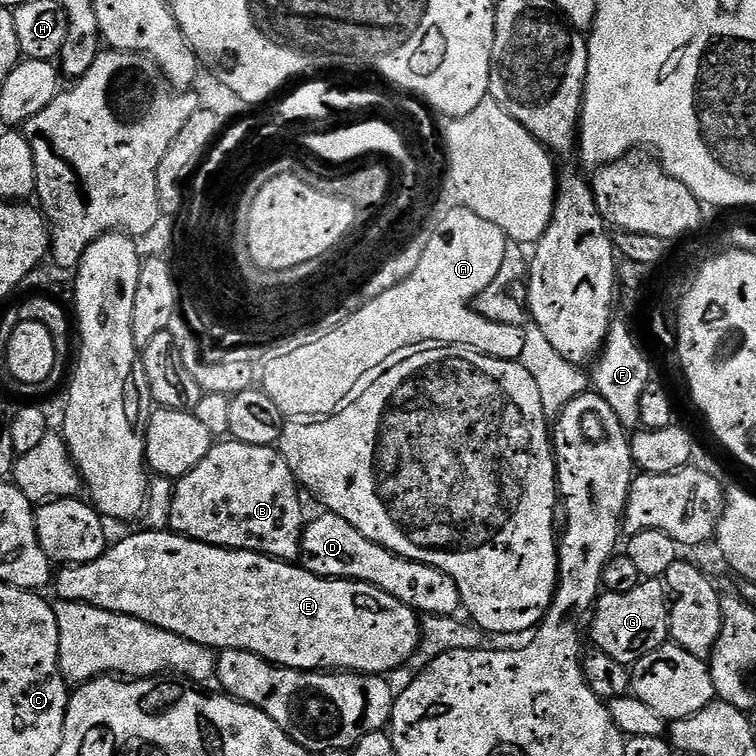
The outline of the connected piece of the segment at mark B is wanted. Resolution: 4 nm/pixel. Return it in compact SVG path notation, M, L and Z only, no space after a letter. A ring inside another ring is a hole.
M224 438L219 442L213 443L210 454L206 454L206 458L202 458L202 462L198 462L198 466L194 466L194 470L190 470L190 474L181 476L175 481L172 489L172 509L168 515L168 523L171 531L177 532L178 535L185 536L191 540L202 542L203 544L218 546L219 548L233 548L235 552L257 552L263 556L273 556L276 560L296 562L299 561L302 556L304 531L306 529L304 500L300 495L302 495L300 481L296 479L295 474L290 470L290 466L286 462L286 458L280 452L279 447L250 446L246 442L238 442L231 438Z

